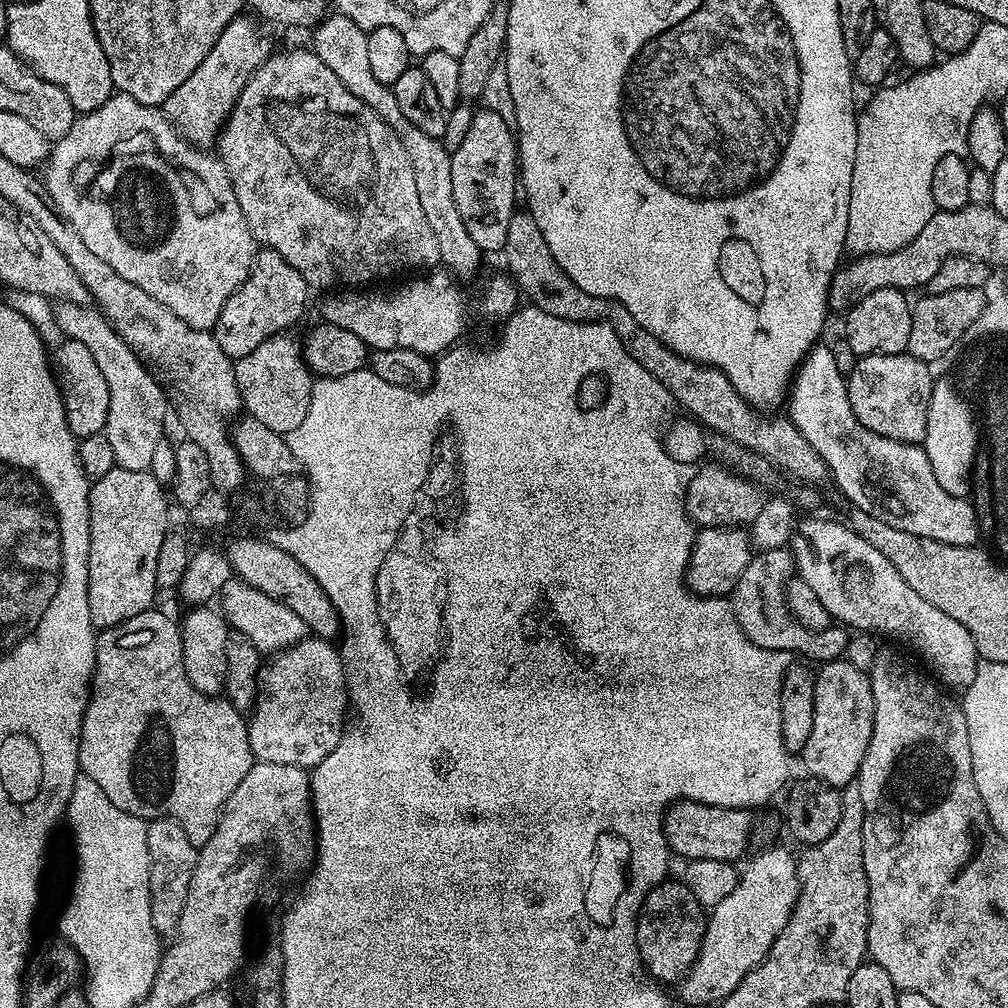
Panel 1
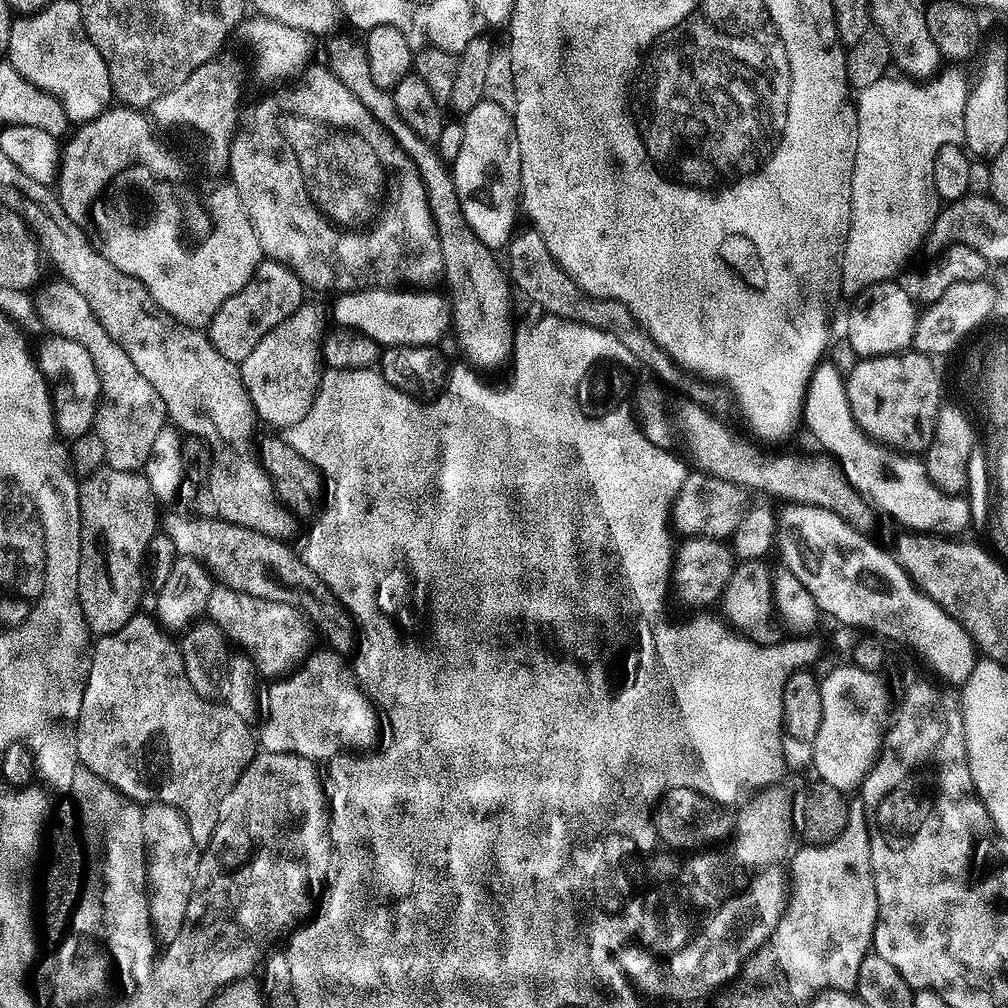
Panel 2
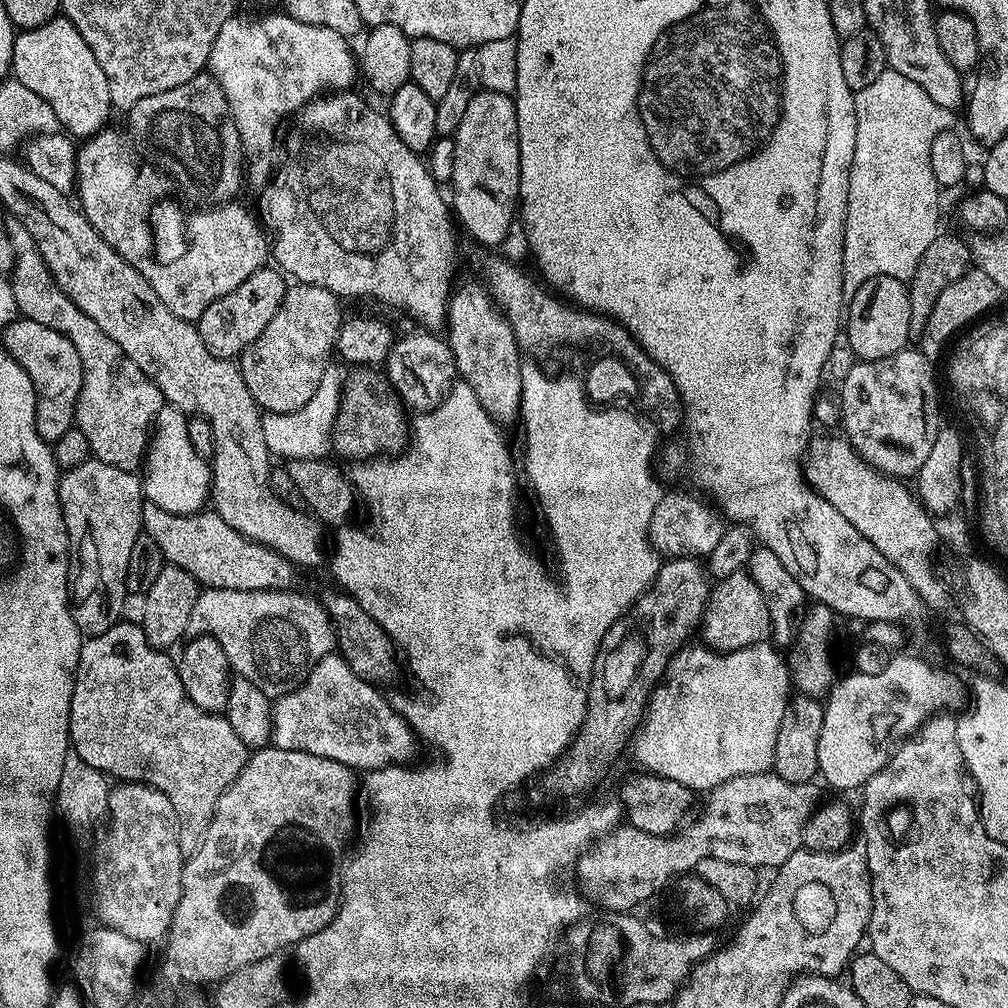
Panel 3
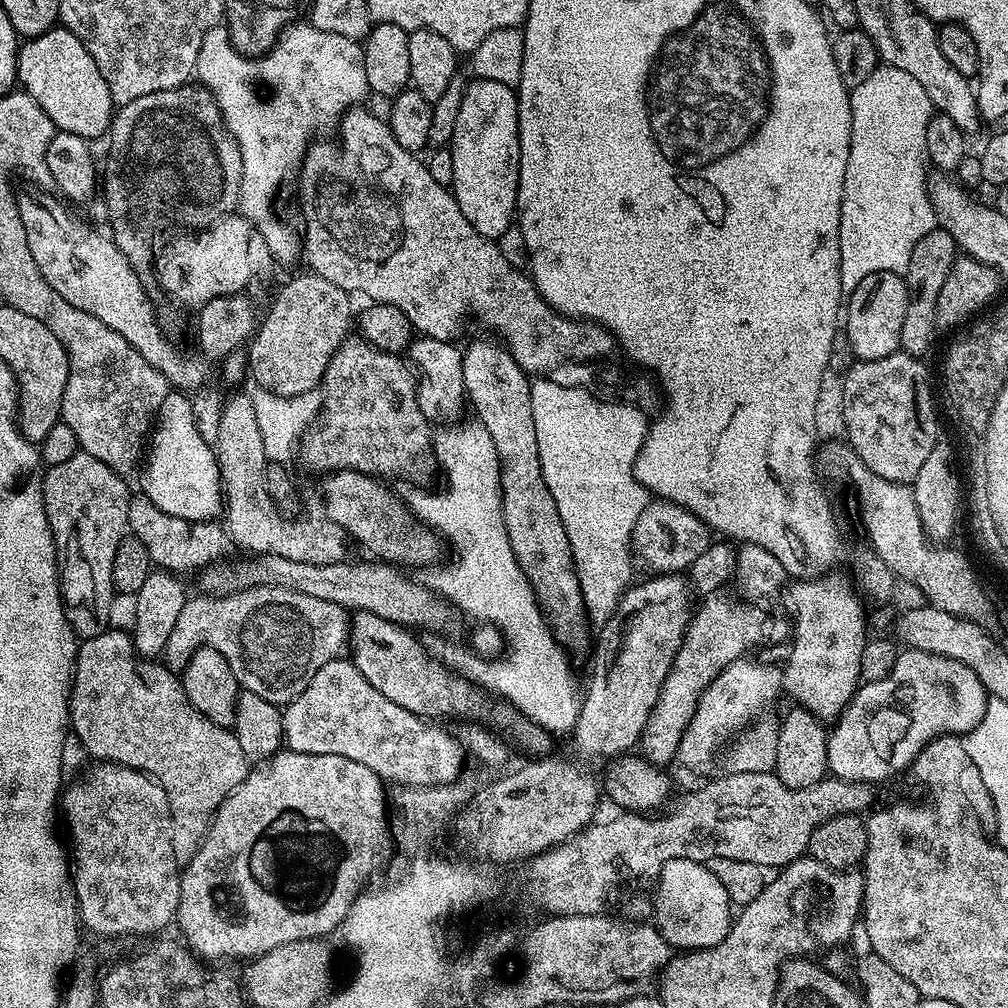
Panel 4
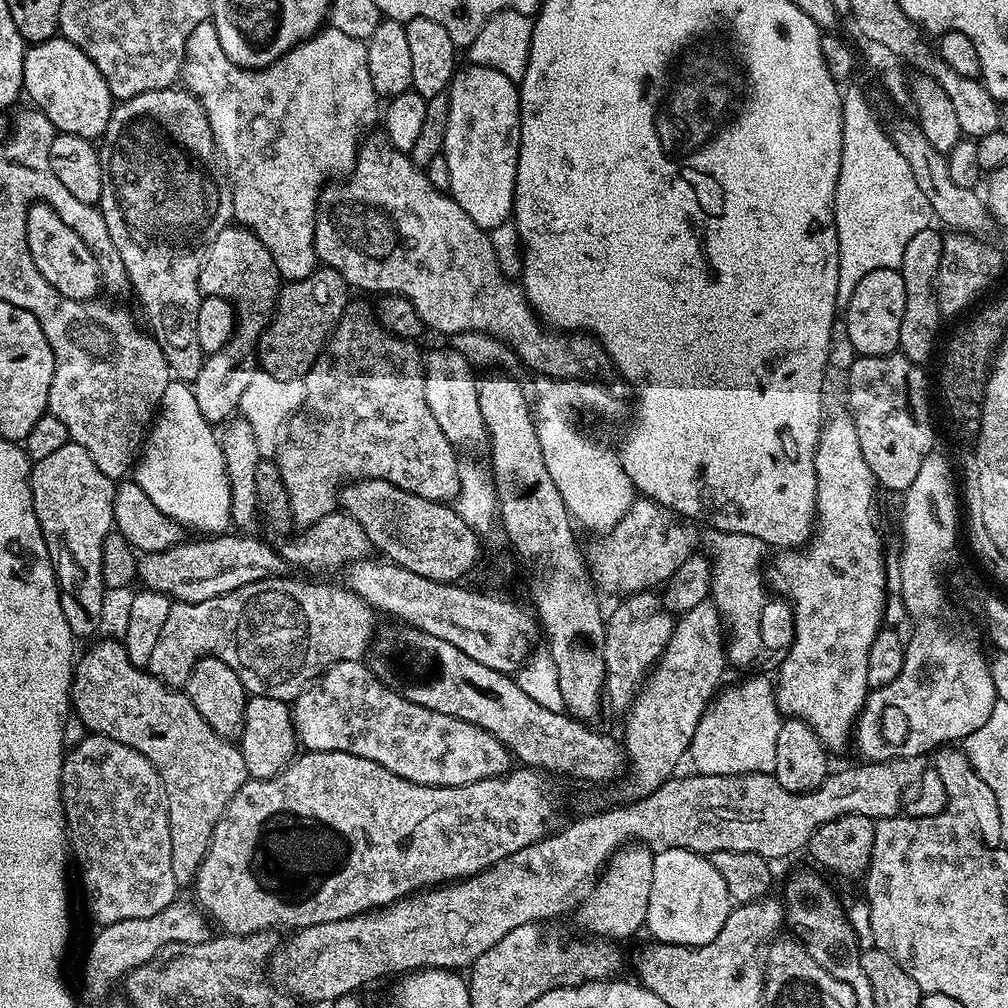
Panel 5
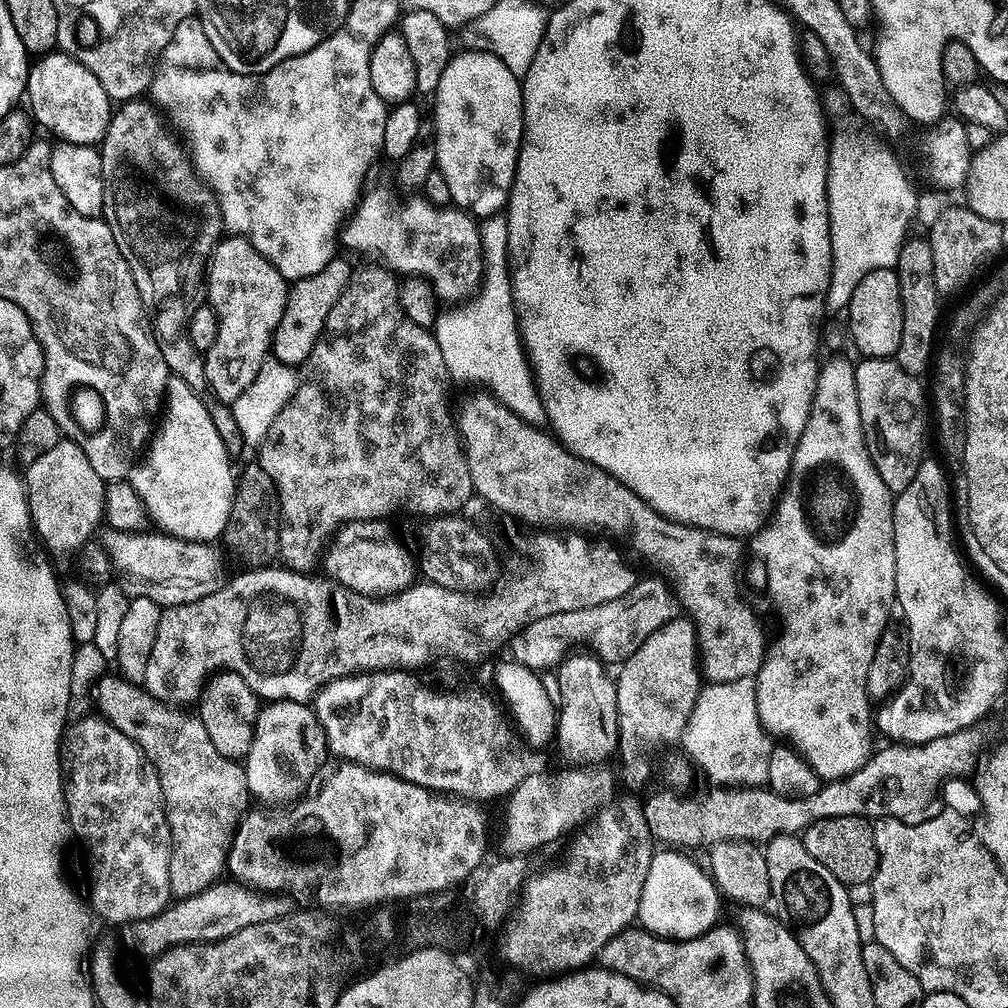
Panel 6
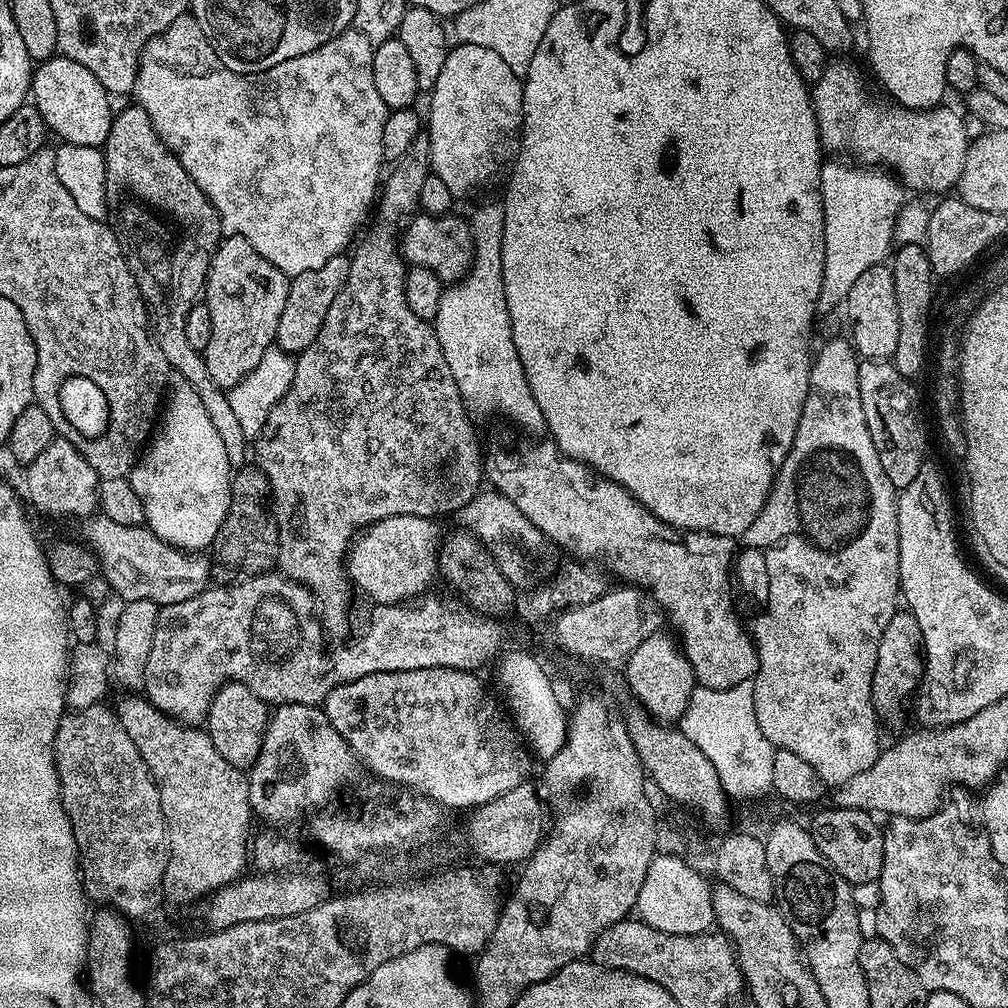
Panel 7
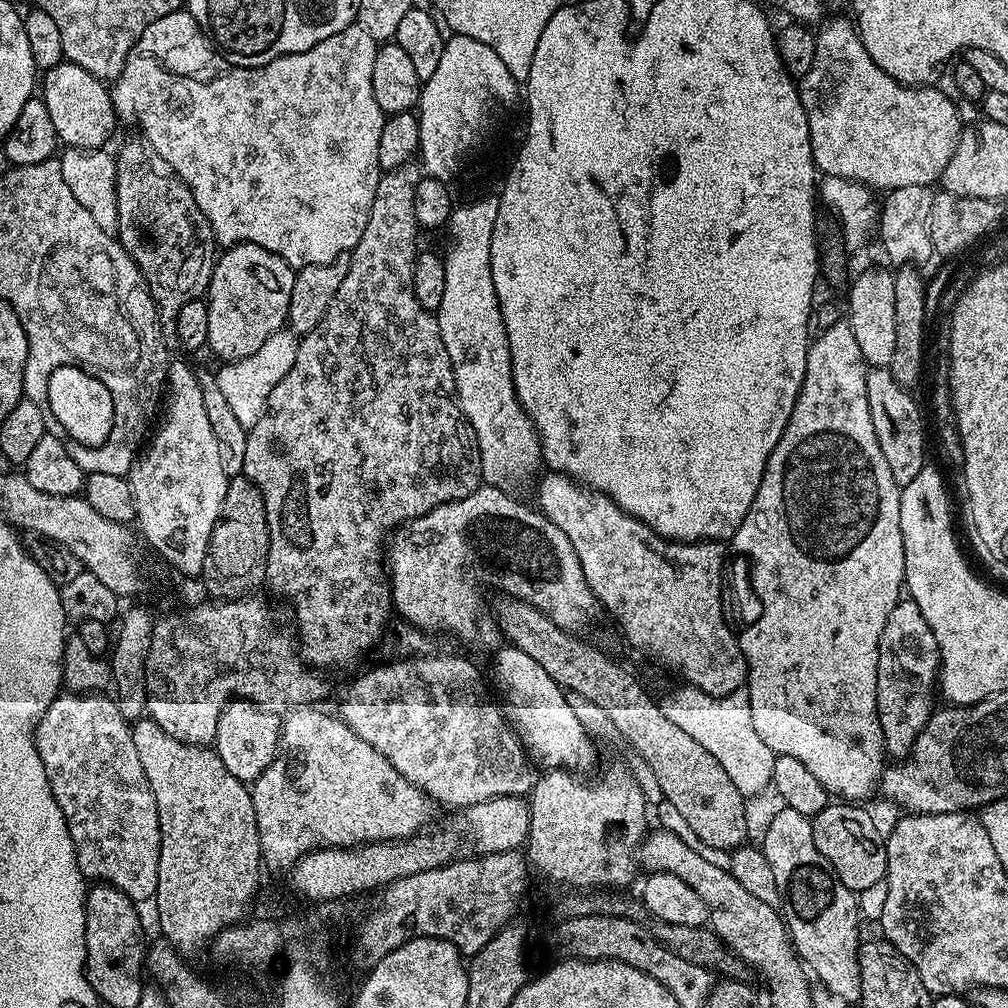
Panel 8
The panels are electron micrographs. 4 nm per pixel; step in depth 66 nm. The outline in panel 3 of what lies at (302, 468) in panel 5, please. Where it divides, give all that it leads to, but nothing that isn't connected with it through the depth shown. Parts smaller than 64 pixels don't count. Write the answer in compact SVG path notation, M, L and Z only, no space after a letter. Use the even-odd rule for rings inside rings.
M356 370L347 377L346 387L340 398L340 415L336 417L336 426L330 437L331 447L340 456L349 456L349 461L359 462L369 458L379 457L381 454L400 454L405 451L410 440L410 420L404 411L405 405L401 403L395 391L383 375L376 370Z

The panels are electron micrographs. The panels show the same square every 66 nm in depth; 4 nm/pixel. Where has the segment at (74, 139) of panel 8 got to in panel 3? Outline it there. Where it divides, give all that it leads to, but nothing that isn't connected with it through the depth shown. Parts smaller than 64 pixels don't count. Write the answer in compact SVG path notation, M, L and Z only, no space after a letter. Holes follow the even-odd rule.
M62 14L37 28L16 32L10 72L15 80L34 90L34 94L54 110L61 129L73 138L92 137L109 123L108 115L113 115L110 86L106 86L106 74L102 74L94 50L86 46L86 38L78 34L74 22Z

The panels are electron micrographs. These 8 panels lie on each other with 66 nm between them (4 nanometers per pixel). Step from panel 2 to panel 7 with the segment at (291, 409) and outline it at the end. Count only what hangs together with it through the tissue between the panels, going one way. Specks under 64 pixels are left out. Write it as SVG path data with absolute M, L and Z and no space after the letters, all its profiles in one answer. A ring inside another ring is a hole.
M341 254L318 266L318 270L306 270L306 274L291 277L286 307L282 310L282 318L278 318L275 347L289 354L299 354L306 350L306 346L310 346L310 342L314 342L314 338L318 338L318 330L322 330L322 322L326 322L326 310L330 310L334 298L338 298L350 274L351 265L351 259Z

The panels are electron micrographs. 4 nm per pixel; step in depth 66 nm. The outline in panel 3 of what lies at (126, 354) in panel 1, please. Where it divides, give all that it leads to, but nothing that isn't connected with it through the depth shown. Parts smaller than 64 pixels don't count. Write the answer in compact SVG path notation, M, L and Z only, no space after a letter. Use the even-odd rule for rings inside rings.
M11 218L4 220L8 232L10 246L13 248L13 264L10 271L12 286L12 302L15 311L25 320L42 322L42 326L50 326L50 330L58 330L70 342L74 342L74 350L78 350L78 358L82 358L82 390L76 399L75 427L86 434L86 442L90 442L92 456L106 462L110 466L118 466L118 470L136 472L143 465L148 450L150 429L155 425L158 410L164 407L164 395L158 386L118 346L111 340L56 284L50 274L34 238L30 238L30 230L22 226L22 222ZM136 420L136 426L118 426L120 422L130 424ZM116 424L116 426L112 426Z

